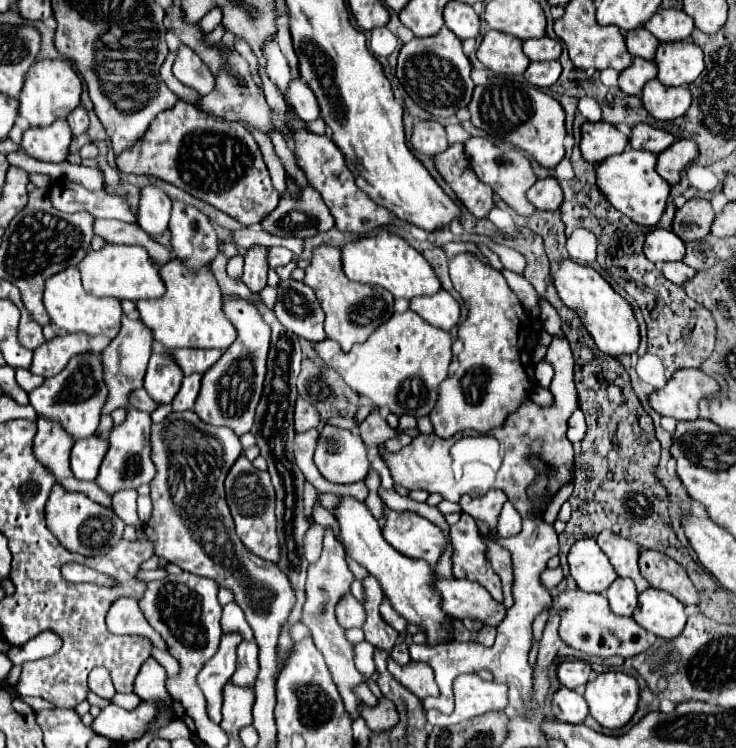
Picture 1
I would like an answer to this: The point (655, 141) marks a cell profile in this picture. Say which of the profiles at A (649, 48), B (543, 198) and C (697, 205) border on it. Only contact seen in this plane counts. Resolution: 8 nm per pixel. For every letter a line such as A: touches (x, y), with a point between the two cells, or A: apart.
A: apart
B: apart
C: apart

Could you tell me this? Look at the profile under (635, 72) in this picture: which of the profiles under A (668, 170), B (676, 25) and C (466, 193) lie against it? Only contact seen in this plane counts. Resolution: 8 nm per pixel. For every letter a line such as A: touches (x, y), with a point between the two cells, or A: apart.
A: apart
B: apart
C: apart

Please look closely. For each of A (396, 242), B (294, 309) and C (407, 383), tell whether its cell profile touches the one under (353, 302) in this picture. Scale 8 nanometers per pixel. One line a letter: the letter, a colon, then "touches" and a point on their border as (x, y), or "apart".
A: touches (362, 283)
B: touches (320, 306)
C: touches (368, 335)

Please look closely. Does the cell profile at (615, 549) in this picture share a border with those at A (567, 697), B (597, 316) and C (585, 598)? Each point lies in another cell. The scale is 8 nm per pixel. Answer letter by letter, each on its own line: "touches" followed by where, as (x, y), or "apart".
A: apart
B: apart
C: apart

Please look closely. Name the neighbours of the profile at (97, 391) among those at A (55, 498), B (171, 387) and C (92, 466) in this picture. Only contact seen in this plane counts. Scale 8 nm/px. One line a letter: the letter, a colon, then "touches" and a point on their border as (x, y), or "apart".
A: apart
B: apart
C: touches (84, 438)

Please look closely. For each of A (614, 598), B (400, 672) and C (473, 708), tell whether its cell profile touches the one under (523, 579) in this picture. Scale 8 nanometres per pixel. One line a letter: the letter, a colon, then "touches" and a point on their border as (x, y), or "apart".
A: apart
B: touches (434, 677)
C: touches (452, 695)

